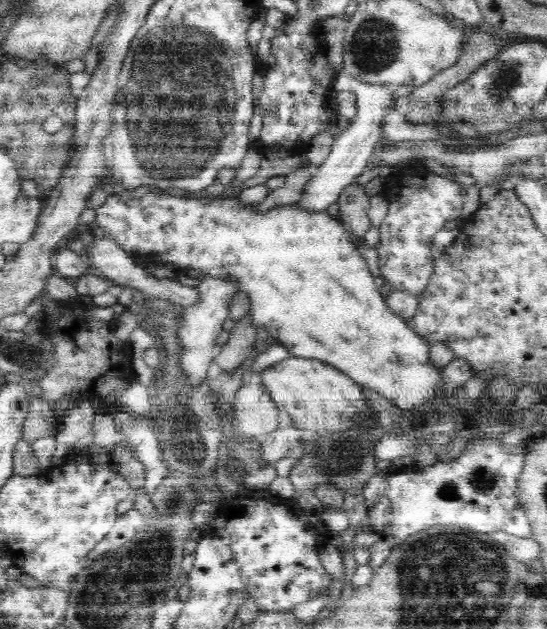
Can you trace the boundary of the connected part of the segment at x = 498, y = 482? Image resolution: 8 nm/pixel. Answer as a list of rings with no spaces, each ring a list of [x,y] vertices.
[[[485,440],[470,444],[454,460],[437,460],[432,467],[407,473],[381,471],[381,475],[375,475],[363,487],[367,525],[381,536],[392,535],[399,539],[433,525],[469,529],[480,534],[503,531],[520,538],[531,538],[531,523],[516,491],[523,471],[523,465],[519,465],[519,451],[523,453],[527,448]]]

